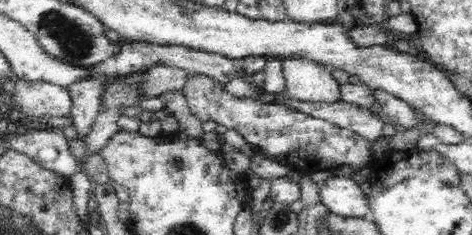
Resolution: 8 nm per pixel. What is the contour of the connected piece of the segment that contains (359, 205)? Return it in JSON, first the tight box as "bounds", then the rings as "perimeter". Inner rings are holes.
{"bounds":[320,175,370,217],"perimeter":[[[335,175],[320,184],[320,197],[331,213],[344,217],[369,214],[370,198],[363,194],[360,183],[350,176]]]}

